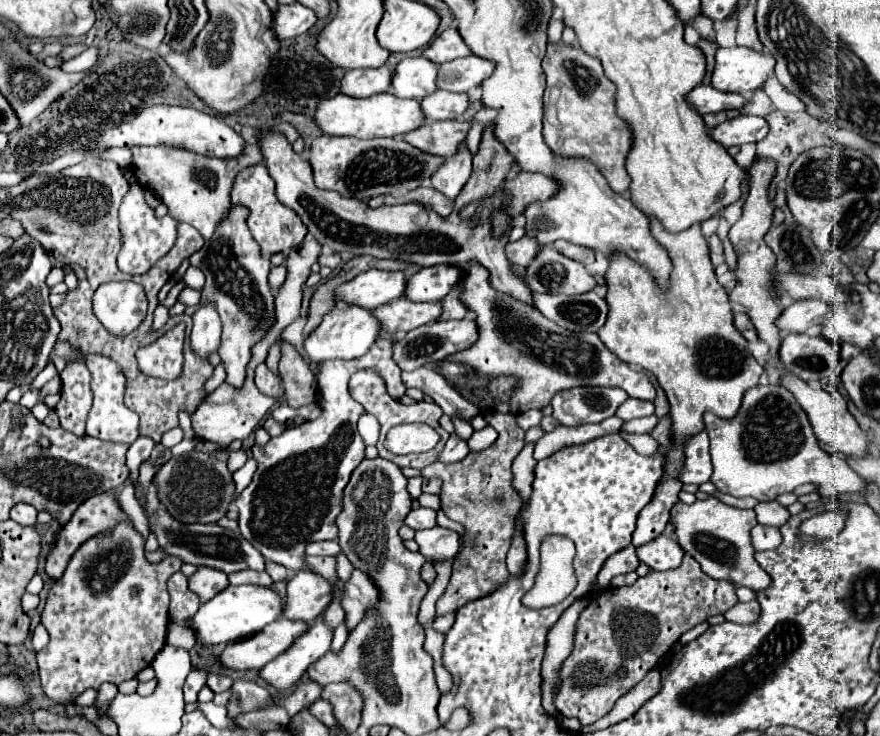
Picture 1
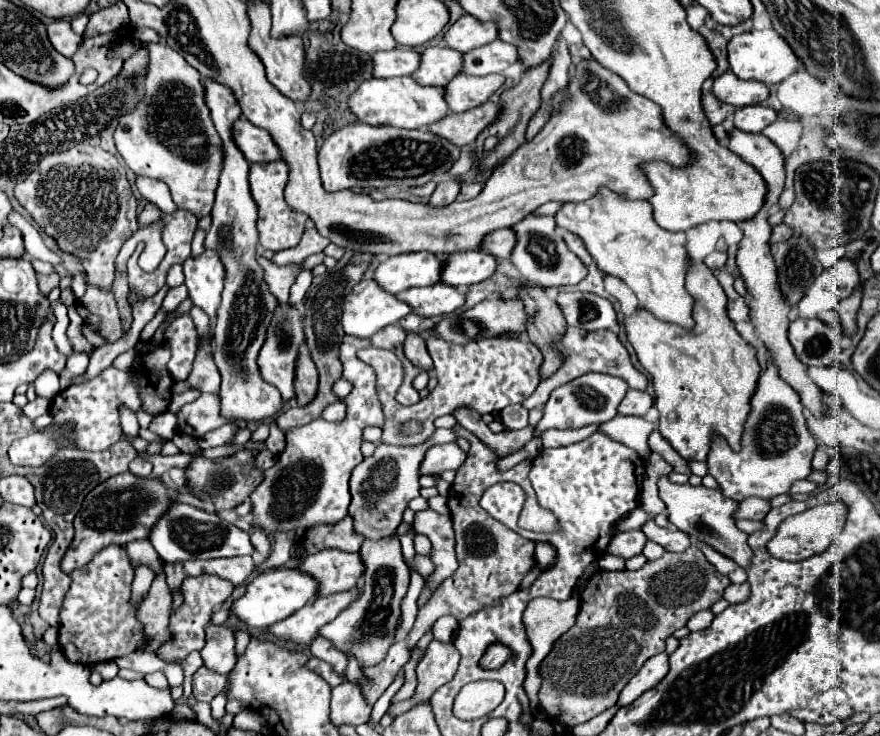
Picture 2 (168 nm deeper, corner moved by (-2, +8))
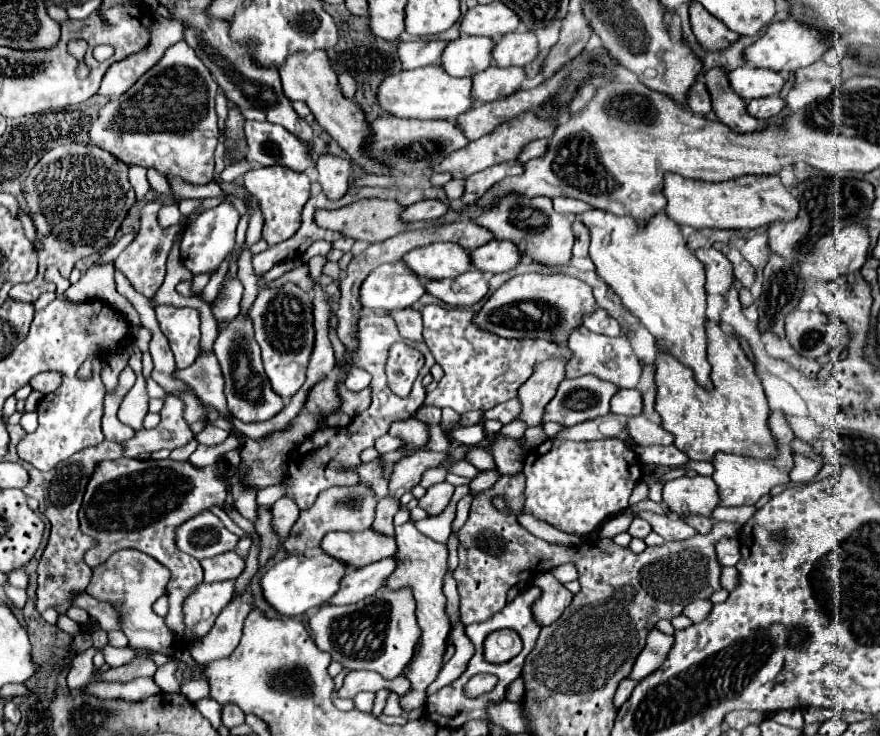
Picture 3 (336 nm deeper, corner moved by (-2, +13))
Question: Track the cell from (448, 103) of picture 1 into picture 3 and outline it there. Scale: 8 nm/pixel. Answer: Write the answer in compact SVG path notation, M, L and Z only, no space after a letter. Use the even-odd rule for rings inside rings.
M489 67L473 75L473 99L477 101L475 105L509 97L521 87L523 79L523 67Z

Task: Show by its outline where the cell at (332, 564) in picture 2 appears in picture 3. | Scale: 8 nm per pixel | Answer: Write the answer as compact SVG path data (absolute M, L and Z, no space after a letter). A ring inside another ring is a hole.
M365 529L359 533L327 533L321 549L351 567L365 567L397 551L395 537Z

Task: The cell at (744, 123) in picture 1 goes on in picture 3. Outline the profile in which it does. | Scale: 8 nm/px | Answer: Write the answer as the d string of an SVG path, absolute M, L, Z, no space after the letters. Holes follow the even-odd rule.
M773 95L773 97L763 97L763 99L753 99L747 103L747 111L749 115L761 119L761 121L767 121L767 119L773 119L777 117L783 109L785 109L785 99L781 99L779 95Z

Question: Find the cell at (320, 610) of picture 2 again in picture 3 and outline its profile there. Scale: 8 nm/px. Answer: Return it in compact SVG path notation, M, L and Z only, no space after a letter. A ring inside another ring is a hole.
M385 557L371 565L351 569L343 577L341 589L329 601L329 605L349 605L349 603L357 603L357 601L363 601L363 599L375 595L375 591L387 583L389 575L397 569L397 565L399 565L399 561L395 557Z

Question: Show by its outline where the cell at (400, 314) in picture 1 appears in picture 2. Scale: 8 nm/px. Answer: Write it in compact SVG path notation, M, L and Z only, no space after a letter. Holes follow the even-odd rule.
M435 284L425 288L403 290L399 298L403 298L403 302L409 302L413 312L419 316L441 316L461 308L465 302L465 292L451 286Z

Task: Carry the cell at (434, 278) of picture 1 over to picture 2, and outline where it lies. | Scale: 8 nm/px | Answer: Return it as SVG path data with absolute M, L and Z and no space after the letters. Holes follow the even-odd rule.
M455 252L445 258L441 282L447 286L471 286L473 280L483 282L497 268L497 260L487 252Z

